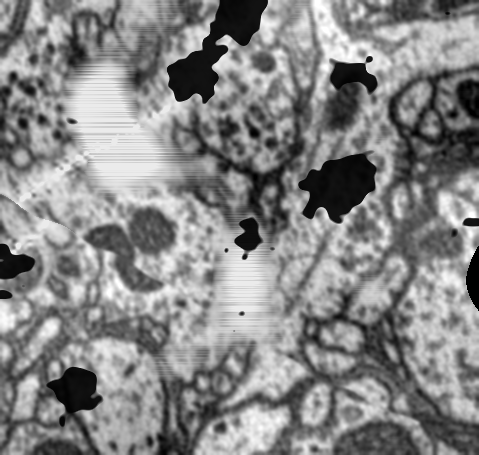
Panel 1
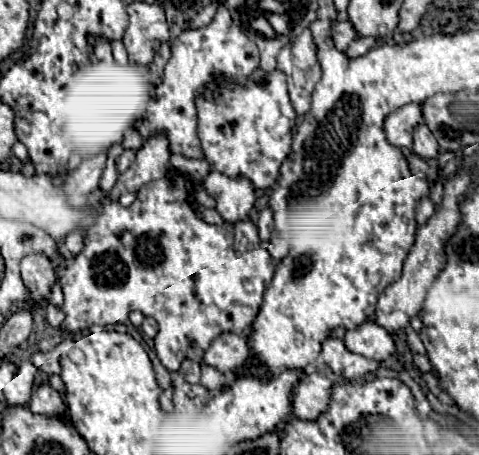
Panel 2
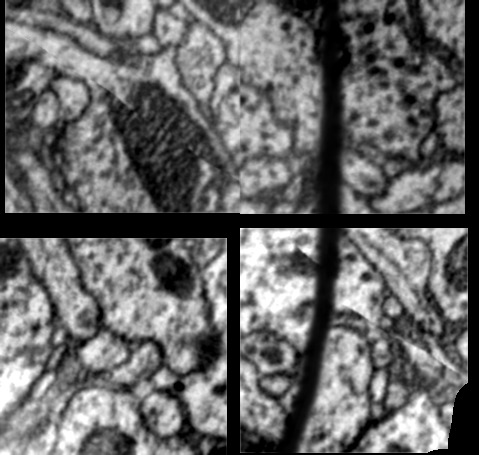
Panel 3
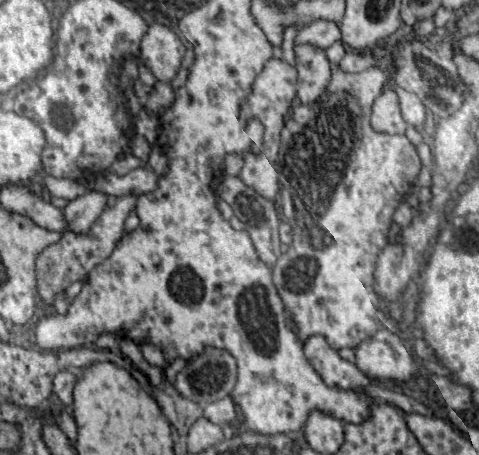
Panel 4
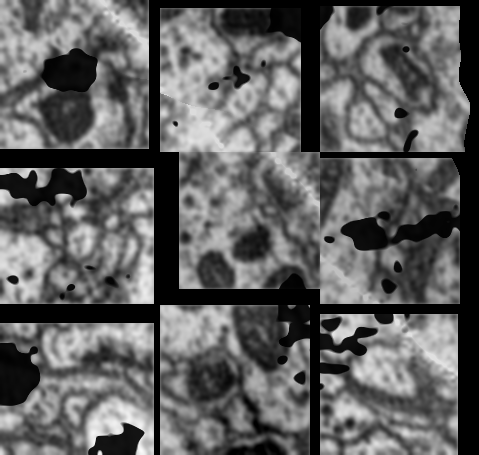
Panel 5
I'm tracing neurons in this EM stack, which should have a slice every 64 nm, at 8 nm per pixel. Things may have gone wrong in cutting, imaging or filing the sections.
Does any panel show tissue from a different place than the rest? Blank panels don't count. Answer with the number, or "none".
none

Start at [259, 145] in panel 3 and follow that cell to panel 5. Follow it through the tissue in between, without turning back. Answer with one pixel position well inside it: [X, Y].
[245, 95]

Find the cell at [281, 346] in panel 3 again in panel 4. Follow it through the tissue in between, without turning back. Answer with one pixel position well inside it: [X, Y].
[210, 378]

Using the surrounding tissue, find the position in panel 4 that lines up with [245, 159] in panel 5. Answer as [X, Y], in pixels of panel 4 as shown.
[213, 173]

